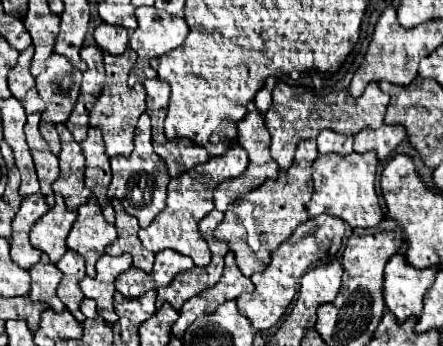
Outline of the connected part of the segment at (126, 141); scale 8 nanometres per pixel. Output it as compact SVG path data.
M108 83L108 85L104 85L98 101L94 103L94 107L90 111L90 125L98 127L102 131L108 157L116 157L116 155L126 157L126 155L130 155L136 121L144 111L146 111L146 91L144 91L144 87L140 83L136 83L134 87L128 87L124 83Z

